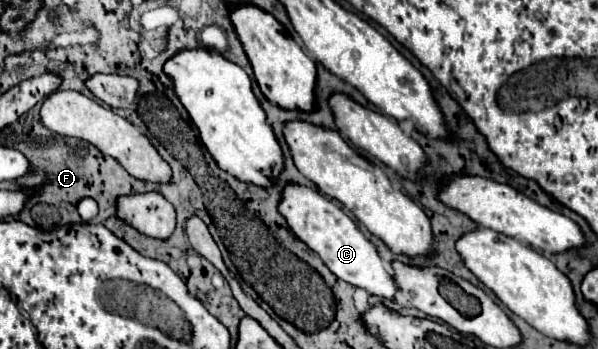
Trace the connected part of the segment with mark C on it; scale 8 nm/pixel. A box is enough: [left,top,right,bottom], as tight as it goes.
[279,186,397,300]

